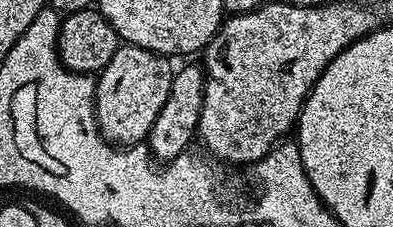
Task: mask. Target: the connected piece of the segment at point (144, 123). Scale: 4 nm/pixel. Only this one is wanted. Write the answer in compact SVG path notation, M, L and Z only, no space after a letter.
M118 45L115 56L96 75L97 92L93 96L93 112L97 115L97 126L106 142L118 147L135 146L144 143L155 124L155 116L159 116L159 108L163 108L163 100L167 100L167 92L171 92L171 80L175 73L170 59L163 54L153 54L138 46Z

